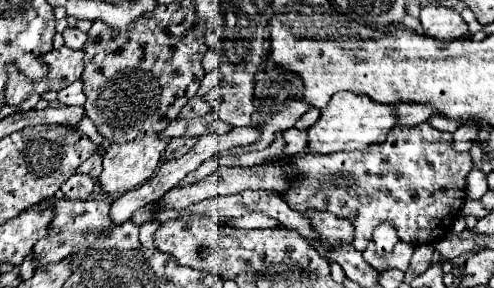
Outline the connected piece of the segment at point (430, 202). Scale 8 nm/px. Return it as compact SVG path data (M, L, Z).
M428 122L418 124L414 128L394 126L386 142L374 144L368 148L368 152L338 152L338 154L314 154L314 152L302 152L288 156L284 160L266 160L264 164L280 164L288 174L296 172L296 176L290 176L290 190L284 190L280 196L288 202L292 210L306 212L310 208L332 212L338 218L346 218L354 226L354 242L352 246L358 252L364 252L368 248L368 242L372 238L372 230L382 222L392 222L398 230L398 236L402 242L418 246L418 244L432 244L438 240L438 234L444 232L444 226L450 226L466 200L466 176L474 168L470 152L454 152L450 146L452 134L432 128Z

